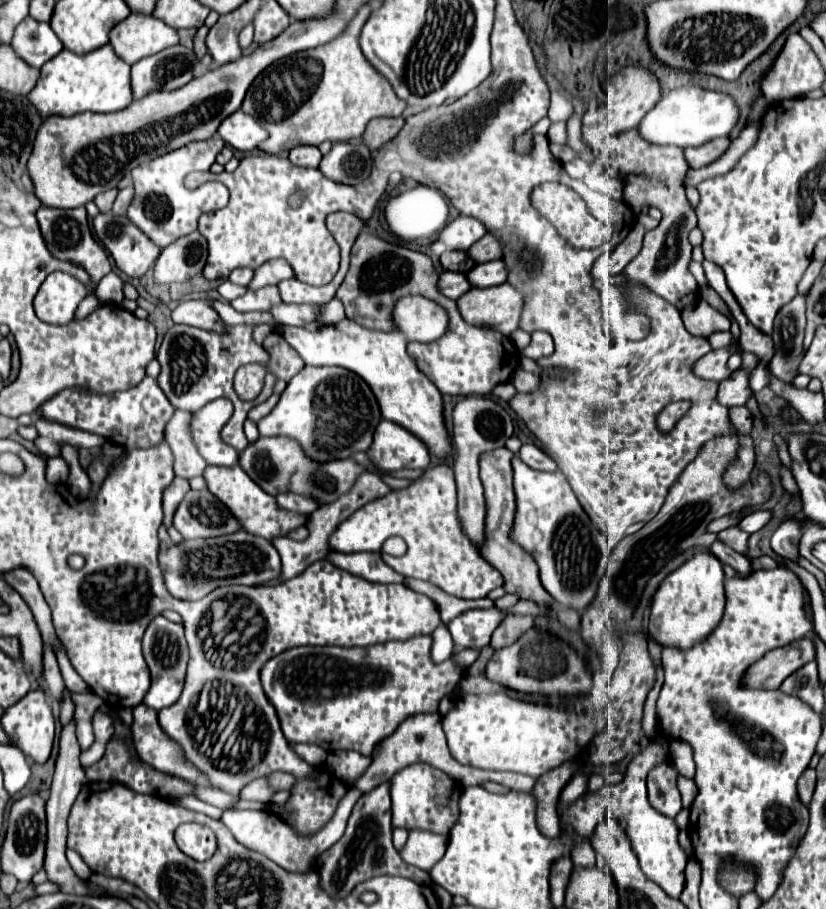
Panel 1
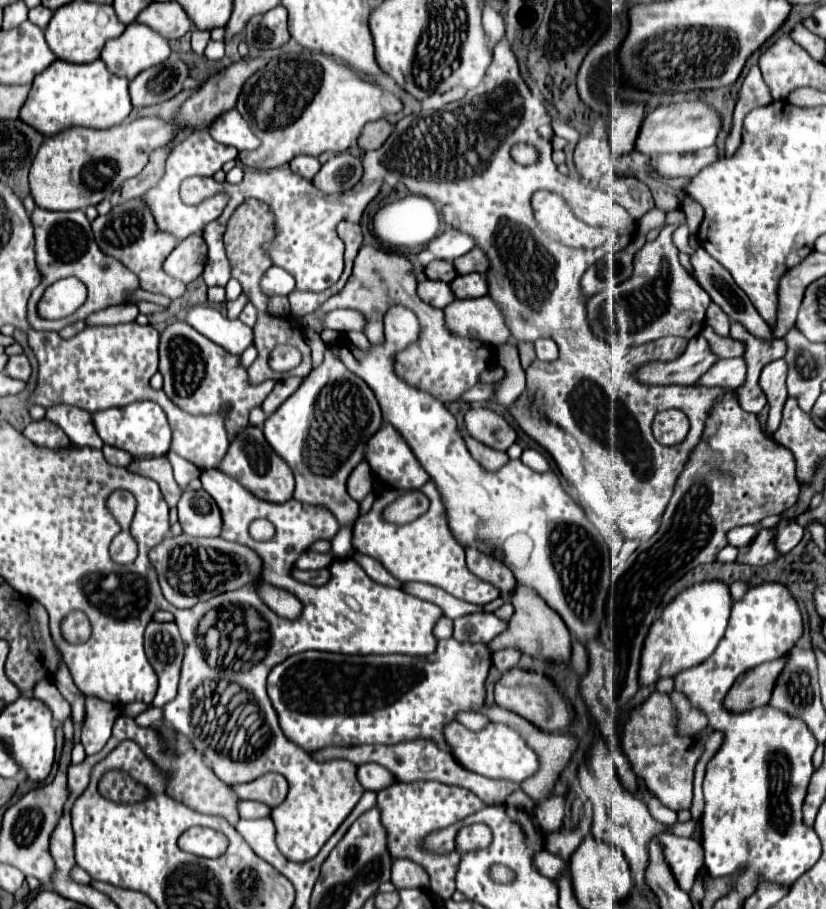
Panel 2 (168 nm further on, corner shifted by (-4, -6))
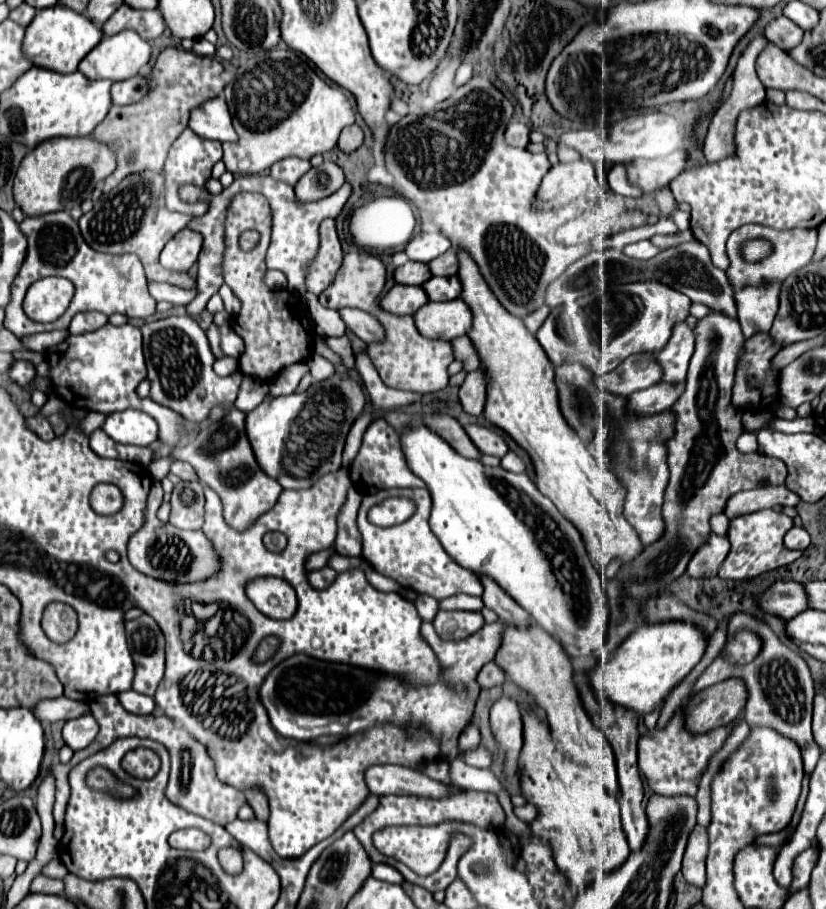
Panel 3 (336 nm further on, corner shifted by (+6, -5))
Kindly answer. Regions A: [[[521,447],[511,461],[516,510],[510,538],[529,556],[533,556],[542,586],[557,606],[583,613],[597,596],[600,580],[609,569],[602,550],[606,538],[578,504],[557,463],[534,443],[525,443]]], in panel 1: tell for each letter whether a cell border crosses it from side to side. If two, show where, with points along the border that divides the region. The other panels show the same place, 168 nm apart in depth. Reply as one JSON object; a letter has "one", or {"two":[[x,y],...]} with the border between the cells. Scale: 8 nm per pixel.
{"A":{"two":[[517,454],[533,469],[557,470]]}}

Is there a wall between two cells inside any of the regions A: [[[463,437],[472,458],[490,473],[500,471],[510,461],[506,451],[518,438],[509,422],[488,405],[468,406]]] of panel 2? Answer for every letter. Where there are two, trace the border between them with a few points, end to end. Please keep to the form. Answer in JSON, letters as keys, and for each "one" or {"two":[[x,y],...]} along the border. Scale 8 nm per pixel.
{"A":{"two":[[463,432],[466,432],[483,445],[505,451]]}}

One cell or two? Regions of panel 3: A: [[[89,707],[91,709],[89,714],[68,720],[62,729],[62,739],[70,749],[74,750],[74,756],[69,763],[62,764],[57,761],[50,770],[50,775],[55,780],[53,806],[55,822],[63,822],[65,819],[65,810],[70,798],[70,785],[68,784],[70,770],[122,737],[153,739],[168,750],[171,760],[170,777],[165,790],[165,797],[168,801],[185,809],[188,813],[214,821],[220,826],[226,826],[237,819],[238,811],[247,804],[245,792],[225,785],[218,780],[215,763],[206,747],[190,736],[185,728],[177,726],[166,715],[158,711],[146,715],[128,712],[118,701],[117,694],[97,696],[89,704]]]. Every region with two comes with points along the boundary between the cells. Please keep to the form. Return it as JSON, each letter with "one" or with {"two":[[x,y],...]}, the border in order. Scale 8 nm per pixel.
{"A":{"two":[[91,713],[96,721],[98,731],[87,746],[74,752]]}}

